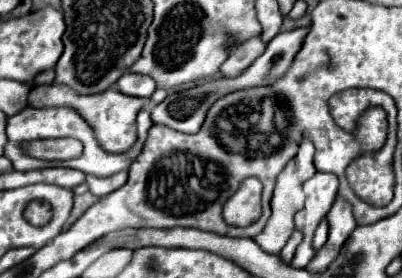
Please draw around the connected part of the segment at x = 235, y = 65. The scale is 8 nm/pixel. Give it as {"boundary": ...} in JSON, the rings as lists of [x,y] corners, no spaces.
{"boundary":[[[258,36],[240,44],[238,48],[232,50],[228,60],[222,64],[220,68],[222,76],[240,76],[240,72],[244,72],[244,68],[248,68],[248,64],[252,64],[264,52],[264,48],[266,44]]]}

